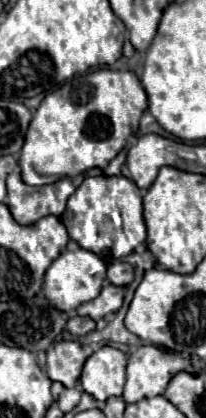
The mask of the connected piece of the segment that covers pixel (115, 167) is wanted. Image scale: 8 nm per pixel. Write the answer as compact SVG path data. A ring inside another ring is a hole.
M127 150L119 152L119 154L109 162L109 166L103 170L103 174L105 174L105 176L117 176L117 174L121 172L121 166L125 164L125 158L127 158Z

